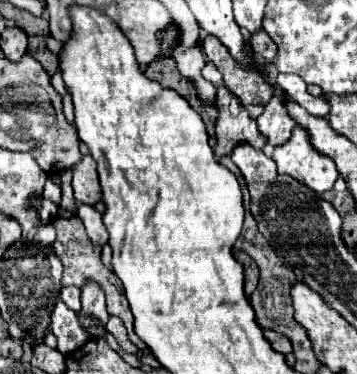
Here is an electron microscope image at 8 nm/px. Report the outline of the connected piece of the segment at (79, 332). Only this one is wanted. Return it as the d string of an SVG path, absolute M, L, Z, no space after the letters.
M62 300L56 302L52 314L50 314L50 332L56 336L58 340L58 350L62 354L68 354L76 348L80 348L86 340L88 340L88 334L84 334L84 328L80 326L78 318L76 318L76 312L70 310Z

